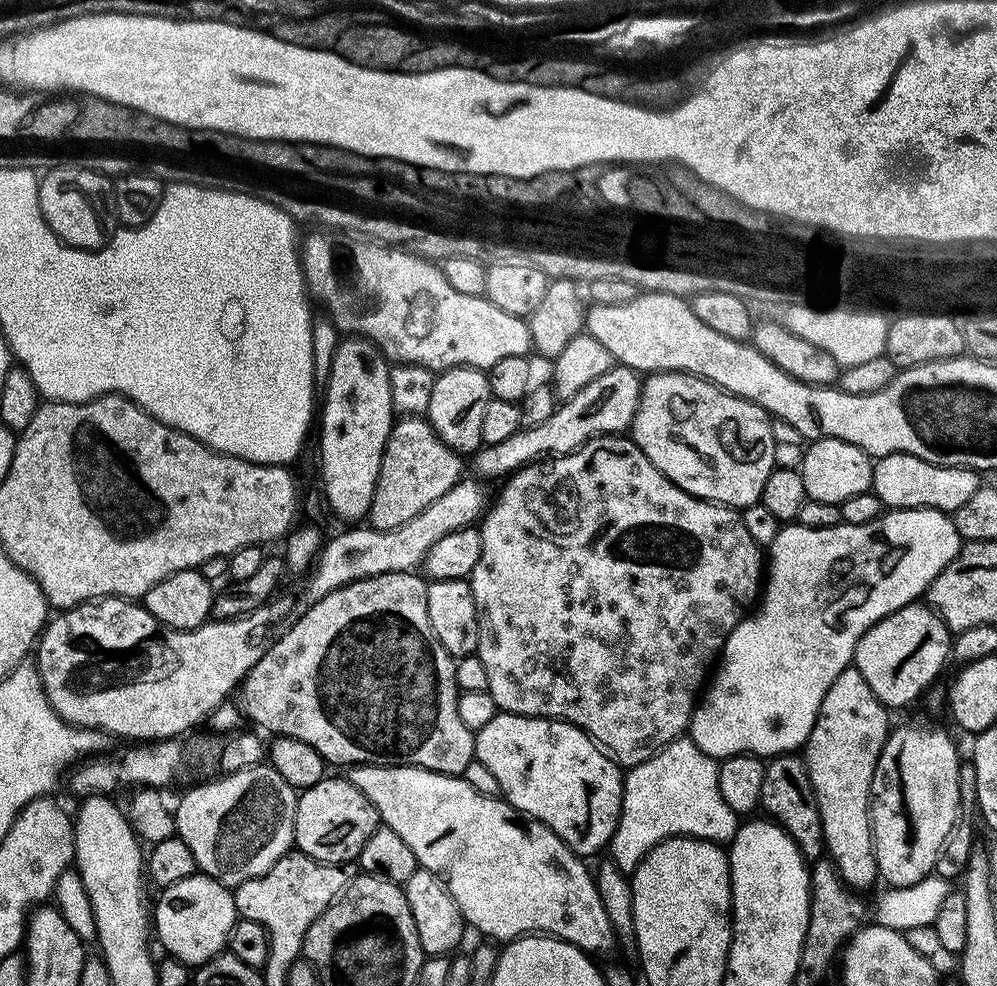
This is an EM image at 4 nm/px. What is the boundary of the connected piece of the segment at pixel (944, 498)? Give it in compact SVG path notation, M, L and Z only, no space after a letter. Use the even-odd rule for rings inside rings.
M895 452L889 456L879 457L872 466L871 491L876 493L881 505L888 510L933 508L951 514L972 497L974 490L981 487L981 477L973 469L938 466L914 454Z

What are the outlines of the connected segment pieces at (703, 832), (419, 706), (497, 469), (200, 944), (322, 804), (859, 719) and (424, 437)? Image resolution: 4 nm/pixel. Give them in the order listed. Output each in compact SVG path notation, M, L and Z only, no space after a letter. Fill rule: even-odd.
M691 738L670 742L637 768L627 769L624 777L622 810L616 833L612 836L610 858L621 870L631 874L636 871L640 859L647 852L663 840L669 840L671 836L693 836L699 840L713 841L721 846L731 842L738 827L738 813L730 810L730 806L726 806L722 790L718 790L719 773L719 763L713 757L707 756Z
M415 571L391 572L390 574L378 574L370 578L362 578L326 594L326 598L319 600L317 604L307 605L301 611L300 617L293 620L290 627L279 633L272 643L265 647L264 653L258 658L258 662L249 670L239 689L239 703L242 712L257 724L257 729L265 728L276 736L289 736L295 740L306 742L329 765L344 764L343 766L359 766L362 764L379 764L381 766L411 766L413 768L425 768L431 772L447 772L450 776L460 776L470 766L470 762L476 755L476 737L473 729L462 722L458 714L458 698L460 692L456 687L454 670L456 660L438 642L434 630L430 626L430 610L426 610L426 594L429 581L423 575Z
M613 366L606 374L598 374L594 382L586 382L578 394L571 396L556 406L550 418L529 428L521 427L520 431L510 434L506 442L498 442L481 447L471 457L470 468L477 477L500 476L507 477L526 464L543 461L553 456L565 456L580 448L587 440L595 436L614 436L624 434L632 427L632 419L638 410L640 401L640 386L642 380L630 368Z
M197 874L190 878L182 878L182 882L174 882L174 886L163 889L159 893L160 901L154 904L154 936L160 939L163 951L167 955L178 958L189 966L199 966L220 955L228 947L230 930L237 922L236 898L233 889L227 884L219 884L214 878Z
M325 778L299 793L296 801L296 839L294 844L299 851L306 853L310 858L321 860L324 864L347 865L359 857L362 846L366 846L366 838L370 838L370 834L374 834L377 826L376 807L366 798L366 794L362 794L362 790L355 788L347 778L340 778L340 780Z
M849 666L834 678L830 690L826 690L826 698L822 698L822 706L816 715L814 726L808 735L802 749L804 765L808 767L810 782L814 786L814 794L818 798L818 810L822 814L822 830L824 831L824 846L840 876L847 882L849 888L861 890L877 883L876 847L872 844L872 779L878 766L878 758L888 741L890 723L889 709L870 690L866 678L855 668Z
M420 416L397 419L384 447L367 523L378 530L394 530L410 522L414 514L422 514L430 502L442 498L442 494L446 494L446 490L453 488L465 475L466 464L460 460L463 460L461 453L442 443L427 419Z

